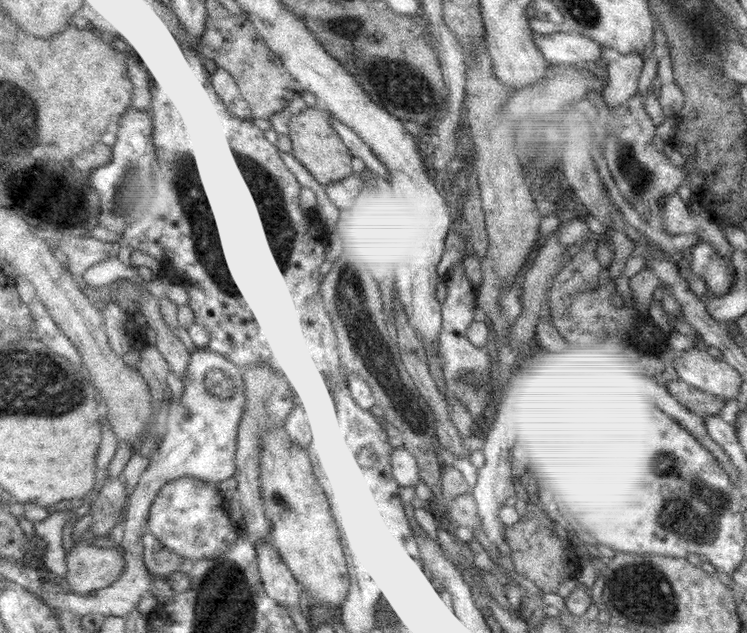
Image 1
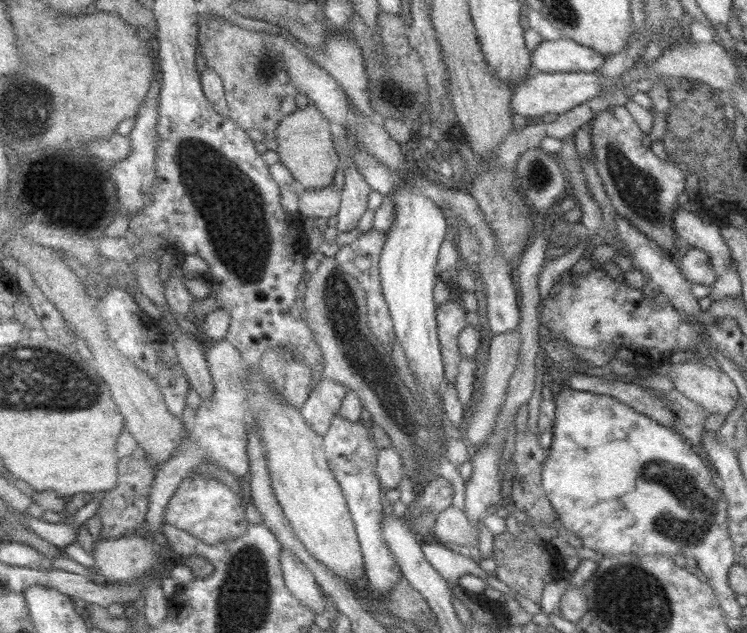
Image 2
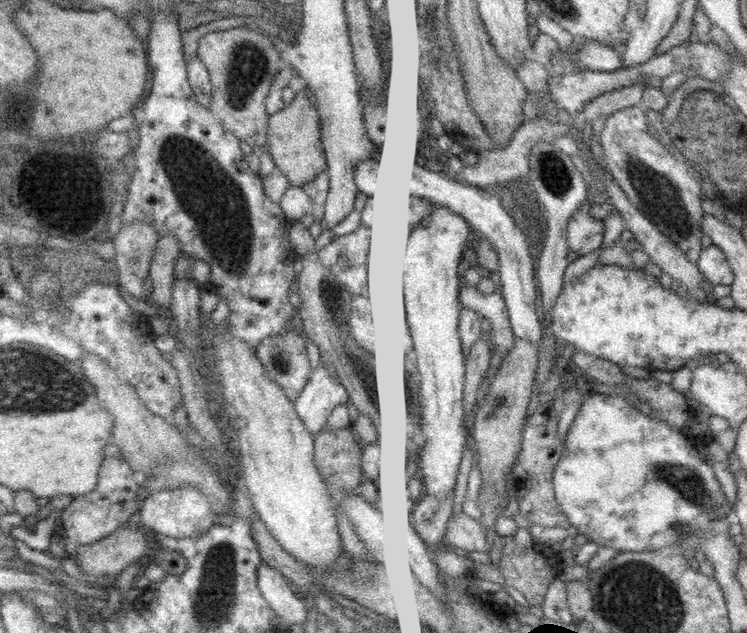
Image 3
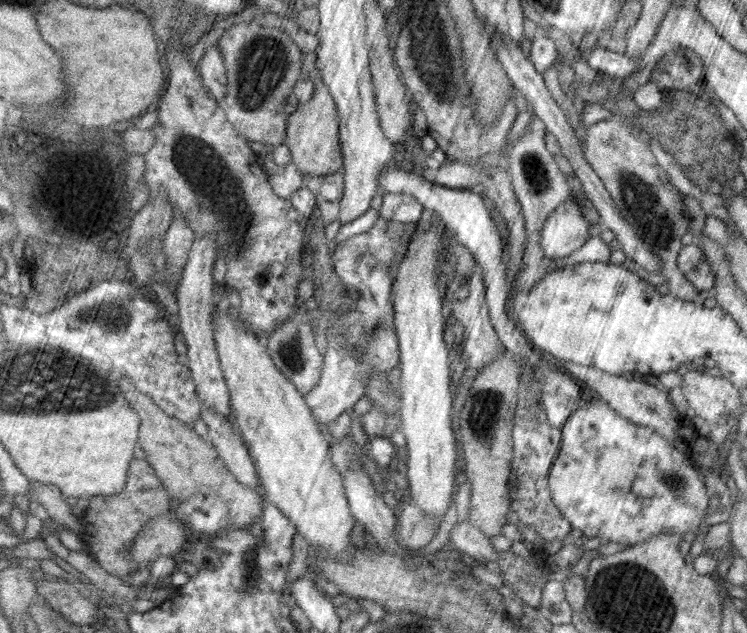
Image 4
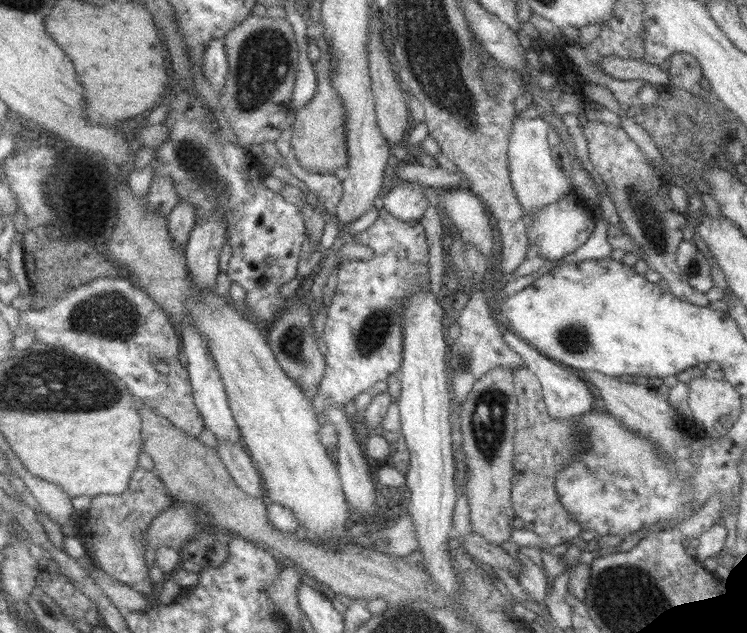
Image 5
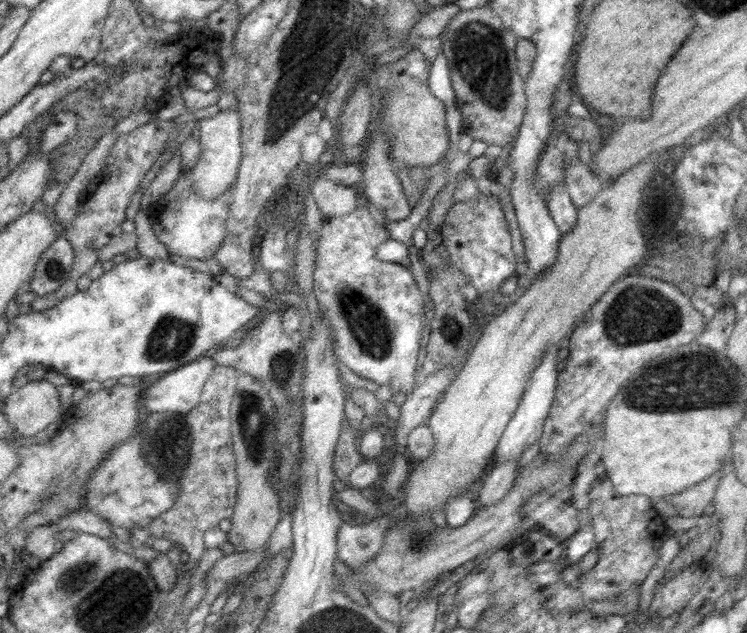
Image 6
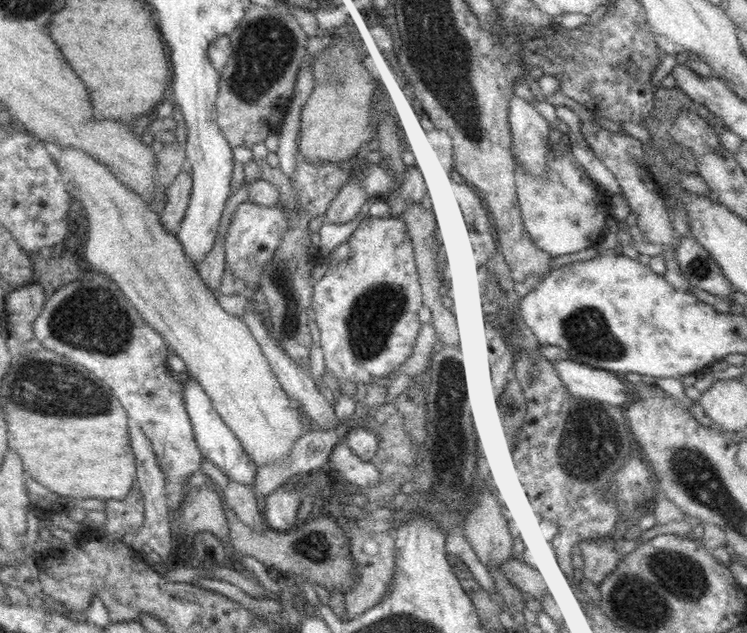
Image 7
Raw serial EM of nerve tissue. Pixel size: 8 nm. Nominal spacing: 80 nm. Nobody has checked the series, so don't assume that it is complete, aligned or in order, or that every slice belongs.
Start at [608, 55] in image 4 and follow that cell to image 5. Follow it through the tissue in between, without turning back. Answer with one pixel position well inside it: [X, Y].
[621, 69]

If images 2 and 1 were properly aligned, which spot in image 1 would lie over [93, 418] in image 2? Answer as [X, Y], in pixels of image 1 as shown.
[80, 425]

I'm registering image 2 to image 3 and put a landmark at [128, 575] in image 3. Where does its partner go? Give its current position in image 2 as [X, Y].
[158, 574]

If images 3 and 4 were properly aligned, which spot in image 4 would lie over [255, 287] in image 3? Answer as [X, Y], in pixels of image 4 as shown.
[264, 287]

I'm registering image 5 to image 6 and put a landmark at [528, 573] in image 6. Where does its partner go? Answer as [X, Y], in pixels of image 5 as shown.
[218, 573]

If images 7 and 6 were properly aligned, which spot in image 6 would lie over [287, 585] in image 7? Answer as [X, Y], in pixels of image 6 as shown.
[446, 580]

